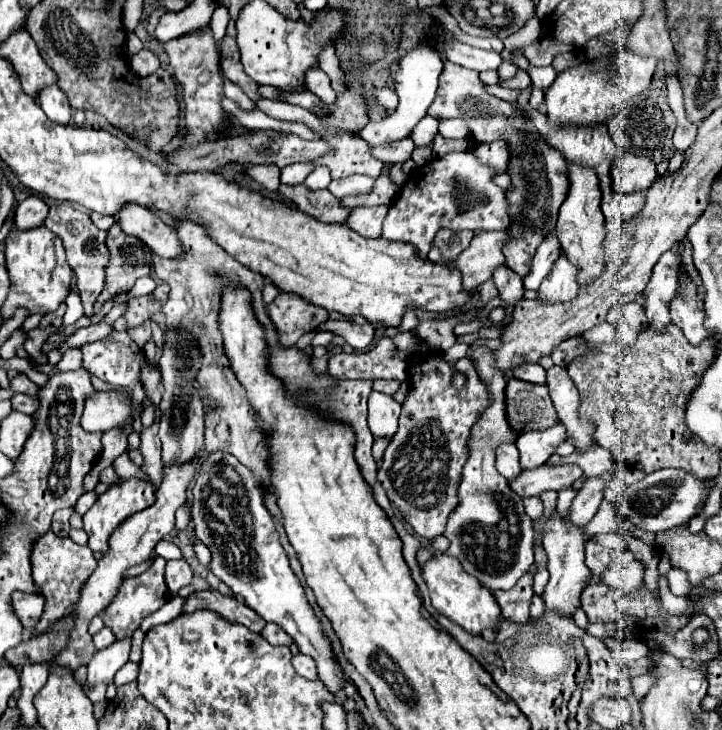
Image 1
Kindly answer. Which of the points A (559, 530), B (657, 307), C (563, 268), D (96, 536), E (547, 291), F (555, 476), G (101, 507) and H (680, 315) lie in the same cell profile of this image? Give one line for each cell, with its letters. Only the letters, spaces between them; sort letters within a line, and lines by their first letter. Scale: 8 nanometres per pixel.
A
B
C E
D G
F
H

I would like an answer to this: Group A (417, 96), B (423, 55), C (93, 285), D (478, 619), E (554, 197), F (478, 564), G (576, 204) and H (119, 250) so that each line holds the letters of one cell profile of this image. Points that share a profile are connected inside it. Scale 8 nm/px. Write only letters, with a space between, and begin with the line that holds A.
A B
C
D
E
F
G
H

